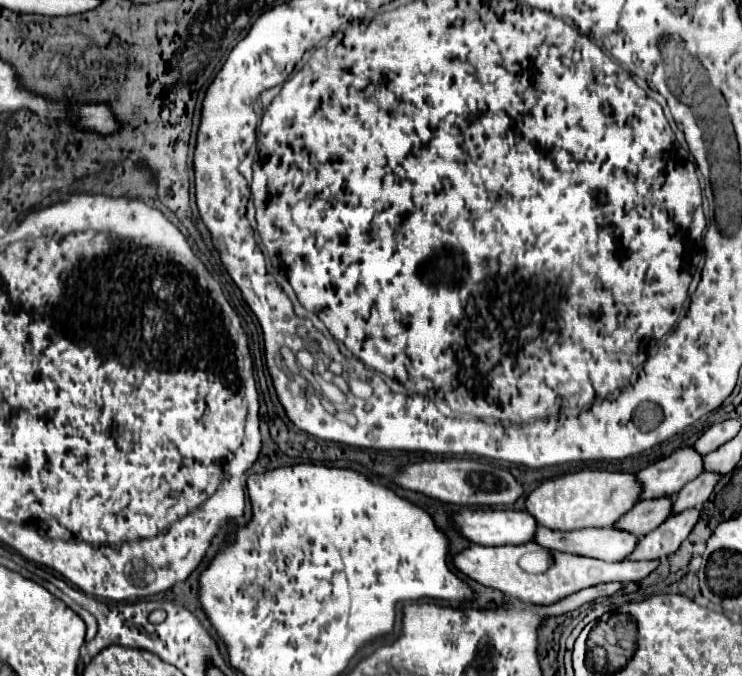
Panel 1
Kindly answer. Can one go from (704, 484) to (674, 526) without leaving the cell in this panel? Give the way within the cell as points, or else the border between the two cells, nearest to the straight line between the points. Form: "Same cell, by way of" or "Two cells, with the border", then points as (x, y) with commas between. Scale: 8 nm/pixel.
Two cells, with the border (671, 515), (677, 516), (684, 512), (684, 510), (689, 509), (700, 510)

